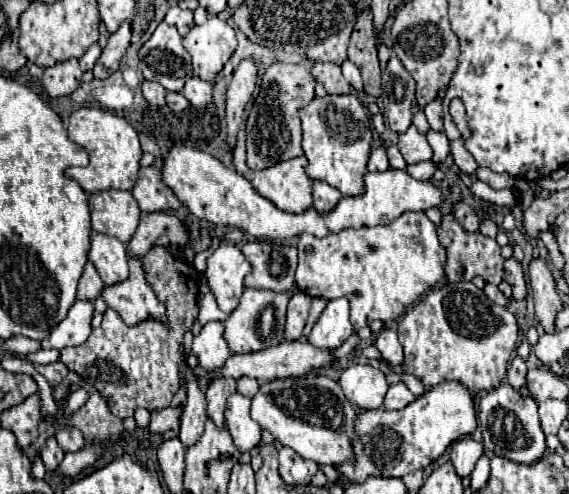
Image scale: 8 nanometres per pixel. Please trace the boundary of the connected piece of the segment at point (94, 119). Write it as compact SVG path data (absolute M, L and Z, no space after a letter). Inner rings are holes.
M80 108L70 114L68 138L82 146L90 156L88 166L64 170L64 174L68 178L74 178L84 188L84 192L94 194L110 188L130 190L134 186L140 168L138 162L142 156L142 148L138 142L138 132L124 118L118 118L116 114L102 108Z

